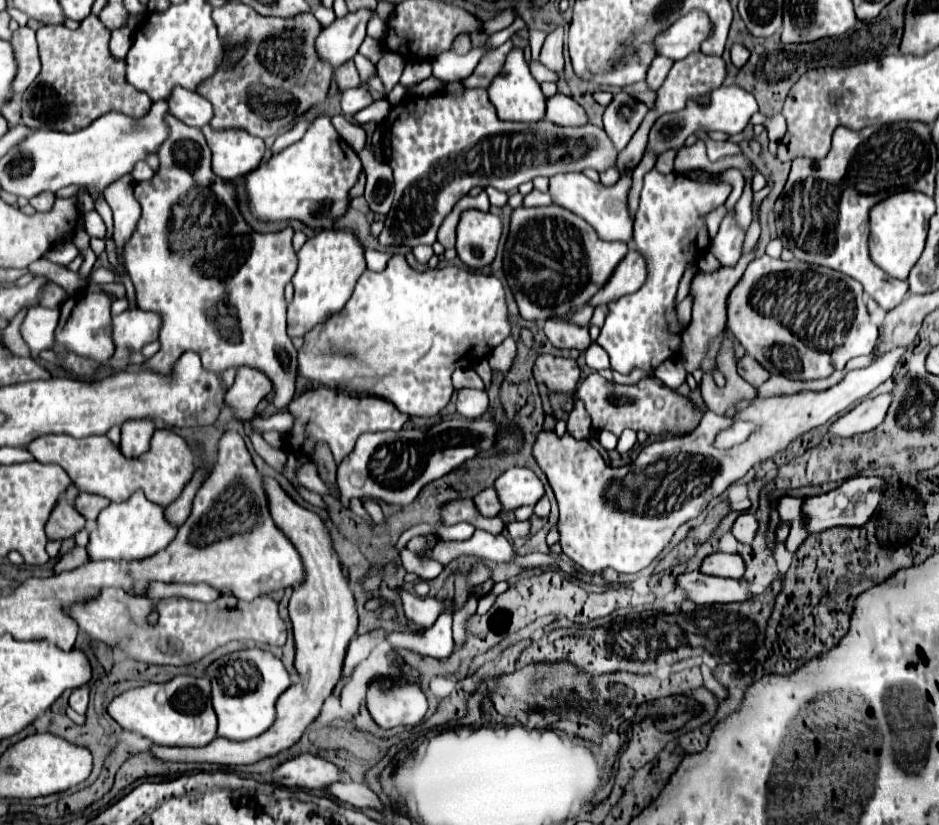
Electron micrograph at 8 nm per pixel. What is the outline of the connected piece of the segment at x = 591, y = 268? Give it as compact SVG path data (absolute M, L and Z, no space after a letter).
M517 207L503 249L503 271L523 319L563 319L571 307L583 307L603 287L625 253L627 243L599 239L587 221L563 207Z

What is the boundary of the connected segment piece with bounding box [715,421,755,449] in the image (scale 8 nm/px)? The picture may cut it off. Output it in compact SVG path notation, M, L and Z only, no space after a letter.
M737 421L733 427L729 427L729 429L725 429L725 431L721 431L721 433L717 435L715 447L719 447L719 449L729 449L729 447L733 447L733 445L739 445L739 443L743 443L743 441L747 439L747 435L753 433L753 431L755 431L755 425L751 425L751 423L747 423L747 421Z

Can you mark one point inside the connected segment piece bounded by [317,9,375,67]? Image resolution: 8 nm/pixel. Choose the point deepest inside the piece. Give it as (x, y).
(338, 42)

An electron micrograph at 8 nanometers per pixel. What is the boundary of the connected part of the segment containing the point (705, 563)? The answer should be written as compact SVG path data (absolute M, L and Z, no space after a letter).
M711 553L701 561L699 567L701 573L713 575L713 577L725 577L725 579L739 579L743 577L745 563L739 555L729 553Z

